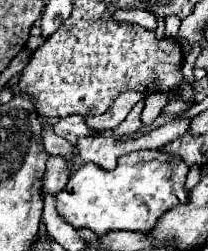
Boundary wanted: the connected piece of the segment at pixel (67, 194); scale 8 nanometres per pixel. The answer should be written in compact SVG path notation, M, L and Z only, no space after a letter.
M161 149L135 151L123 155L115 171L103 171L95 163L81 163L71 173L63 191L57 197L57 213L73 229L91 229L97 235L109 231L151 231L159 217L175 205L187 203L183 191L189 167L177 157L167 157Z

